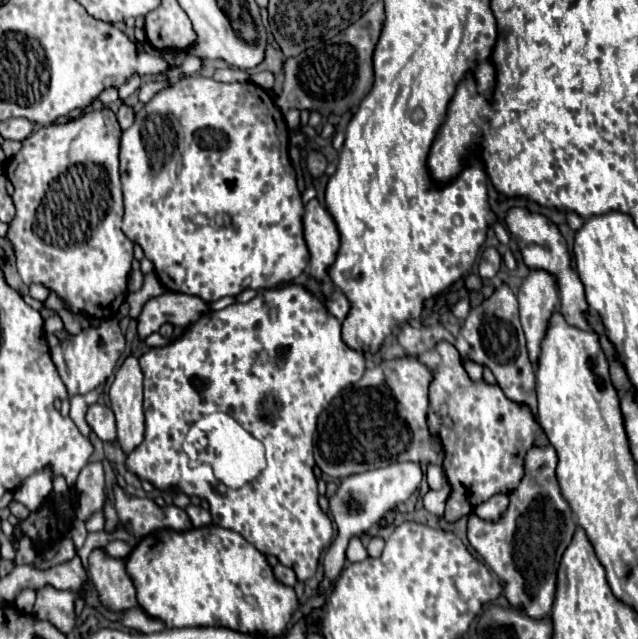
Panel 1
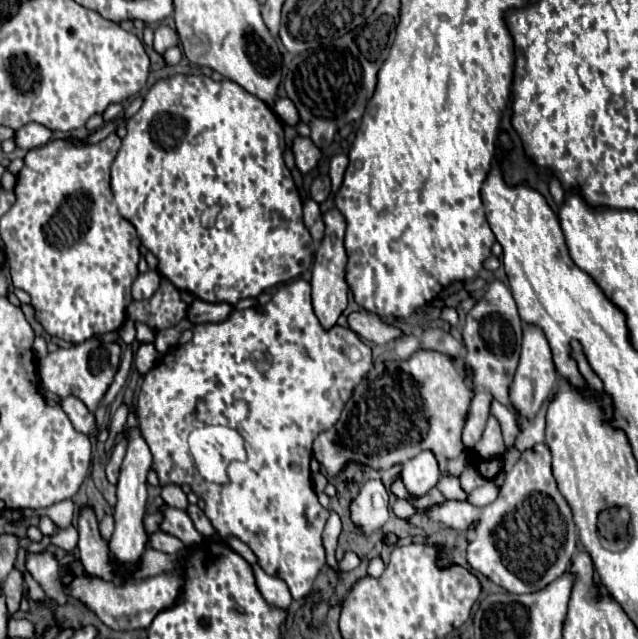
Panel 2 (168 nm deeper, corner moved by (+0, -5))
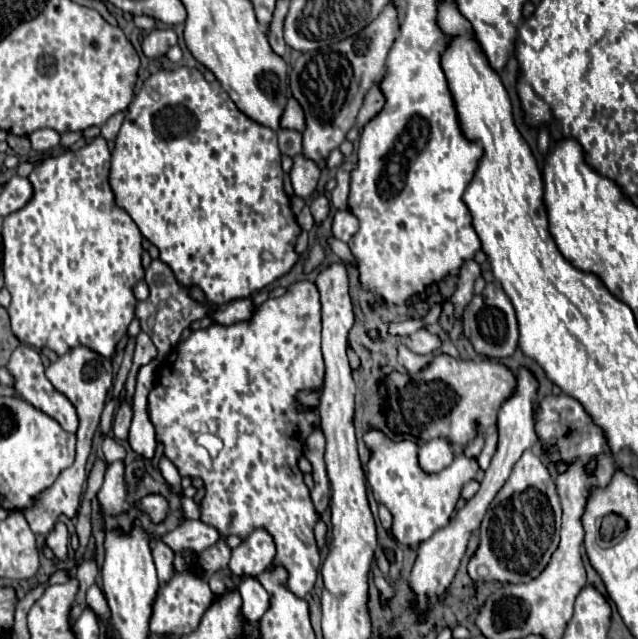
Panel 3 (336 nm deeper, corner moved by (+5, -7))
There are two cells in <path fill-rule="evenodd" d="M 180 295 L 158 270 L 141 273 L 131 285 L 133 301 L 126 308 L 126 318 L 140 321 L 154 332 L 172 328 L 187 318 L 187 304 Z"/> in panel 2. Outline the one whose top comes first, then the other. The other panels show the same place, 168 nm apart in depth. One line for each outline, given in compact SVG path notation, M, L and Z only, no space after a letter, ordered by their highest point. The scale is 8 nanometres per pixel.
M149 270L139 274L131 285L131 297L133 297L133 300L150 299L160 287L161 276L158 270Z
M161 276L159 289L150 299L133 300L126 308L126 318L140 321L159 332L172 328L187 318L187 304L181 299L179 289L168 278Z

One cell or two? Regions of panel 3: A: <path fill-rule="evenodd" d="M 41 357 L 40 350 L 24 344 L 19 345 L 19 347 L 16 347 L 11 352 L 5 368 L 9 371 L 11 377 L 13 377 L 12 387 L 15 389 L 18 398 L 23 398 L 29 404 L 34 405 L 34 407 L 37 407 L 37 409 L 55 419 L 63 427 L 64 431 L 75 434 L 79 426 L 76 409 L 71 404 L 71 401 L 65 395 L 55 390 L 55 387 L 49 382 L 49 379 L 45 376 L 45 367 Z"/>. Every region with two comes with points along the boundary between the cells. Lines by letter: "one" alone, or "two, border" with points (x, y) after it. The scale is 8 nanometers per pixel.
A: one

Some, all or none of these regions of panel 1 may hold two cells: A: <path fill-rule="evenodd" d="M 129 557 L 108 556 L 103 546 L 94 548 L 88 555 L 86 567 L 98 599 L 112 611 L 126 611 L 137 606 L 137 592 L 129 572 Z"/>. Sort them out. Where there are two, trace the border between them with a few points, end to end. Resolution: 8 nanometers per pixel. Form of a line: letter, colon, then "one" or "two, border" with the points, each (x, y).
A: one

